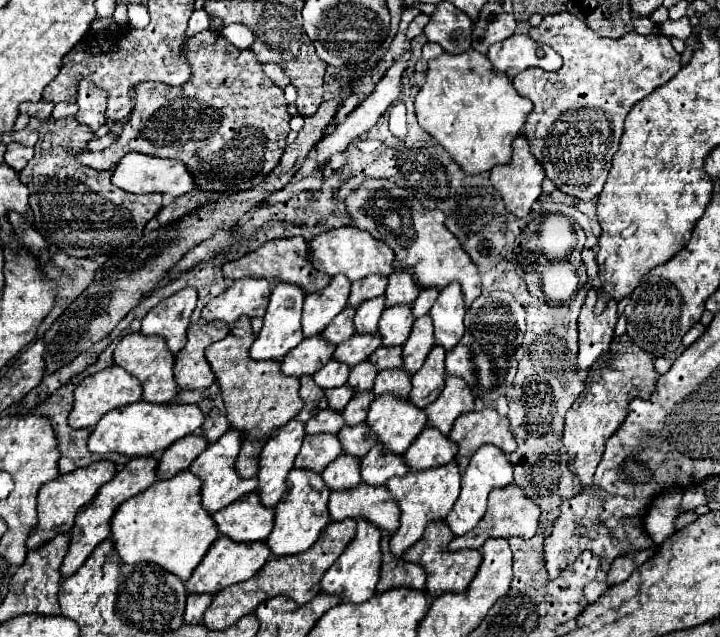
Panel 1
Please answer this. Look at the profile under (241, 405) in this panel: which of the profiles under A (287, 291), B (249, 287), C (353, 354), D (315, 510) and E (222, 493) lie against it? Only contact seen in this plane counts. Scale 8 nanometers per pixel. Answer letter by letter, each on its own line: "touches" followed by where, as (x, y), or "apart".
A: touches (259, 359)
B: touches (240, 318)
C: apart
D: apart
E: touches (237, 456)

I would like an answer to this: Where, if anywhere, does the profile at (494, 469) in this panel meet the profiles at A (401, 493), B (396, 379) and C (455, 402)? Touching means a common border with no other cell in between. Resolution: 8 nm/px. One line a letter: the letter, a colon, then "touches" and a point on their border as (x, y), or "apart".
A: touches (456, 499)
B: apart
C: apart

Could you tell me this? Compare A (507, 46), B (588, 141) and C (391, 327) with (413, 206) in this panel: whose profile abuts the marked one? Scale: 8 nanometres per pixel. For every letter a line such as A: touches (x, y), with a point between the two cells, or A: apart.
A: apart
B: apart
C: apart

